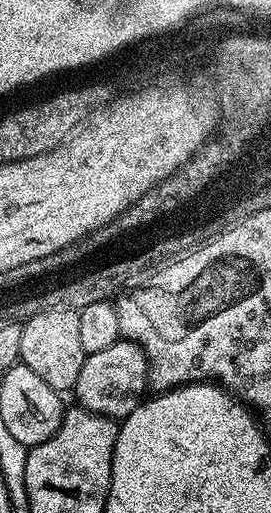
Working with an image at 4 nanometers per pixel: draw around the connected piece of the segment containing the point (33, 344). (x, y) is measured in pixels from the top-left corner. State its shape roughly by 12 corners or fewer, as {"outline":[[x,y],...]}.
{"outline":[[78,310],[29,317],[21,362],[70,392],[88,356]]}

